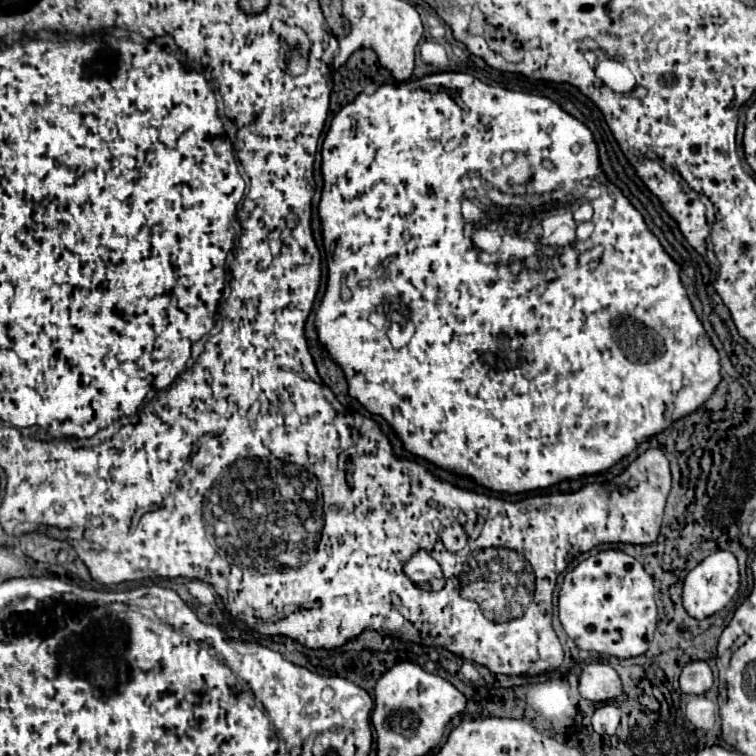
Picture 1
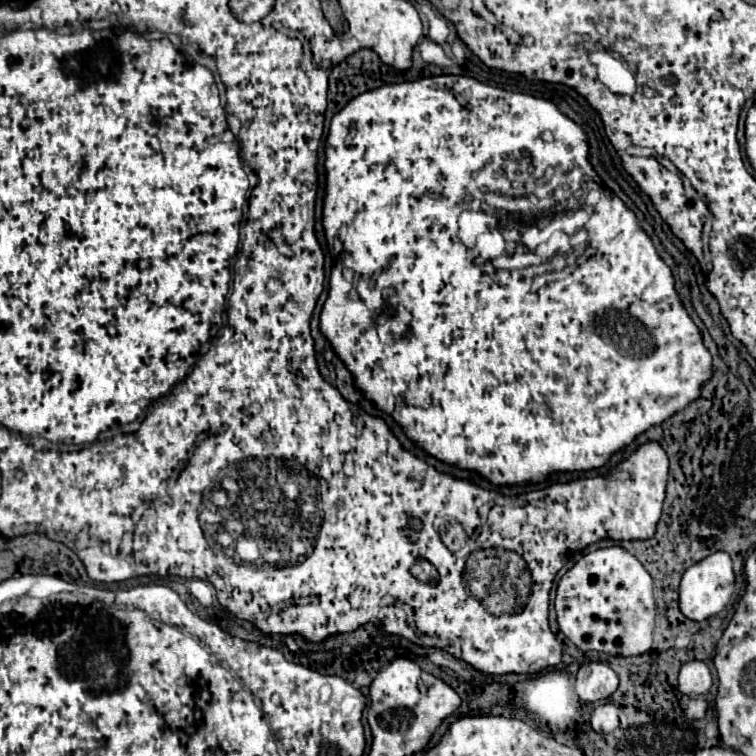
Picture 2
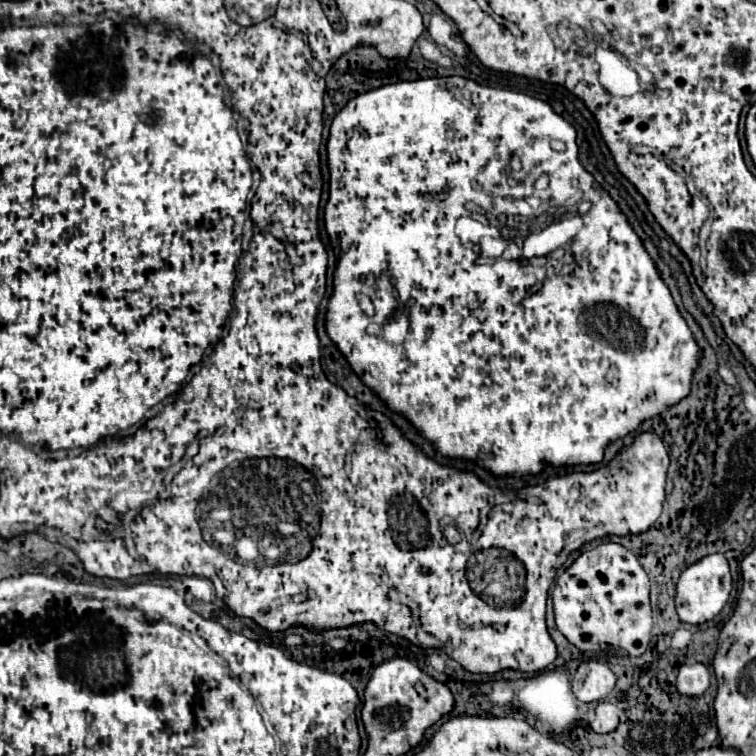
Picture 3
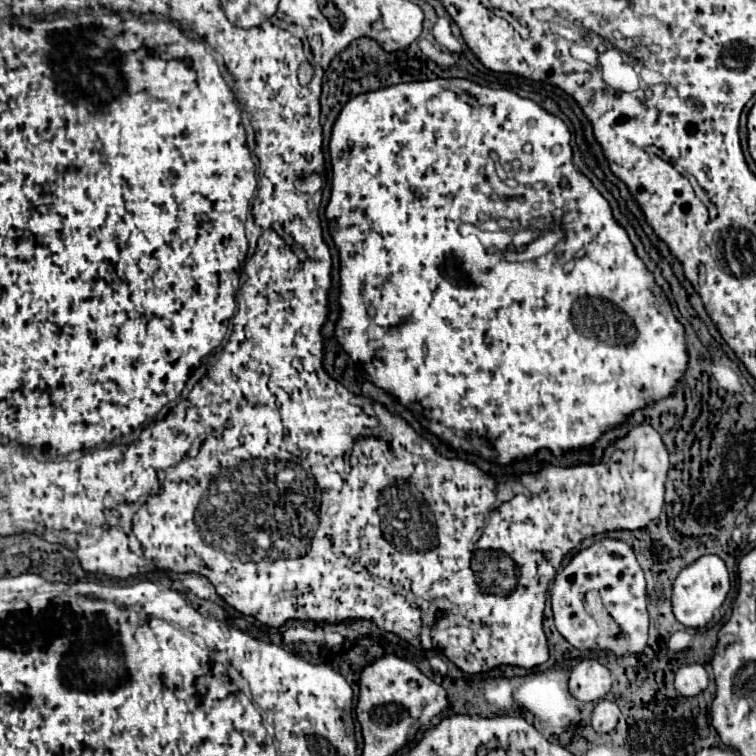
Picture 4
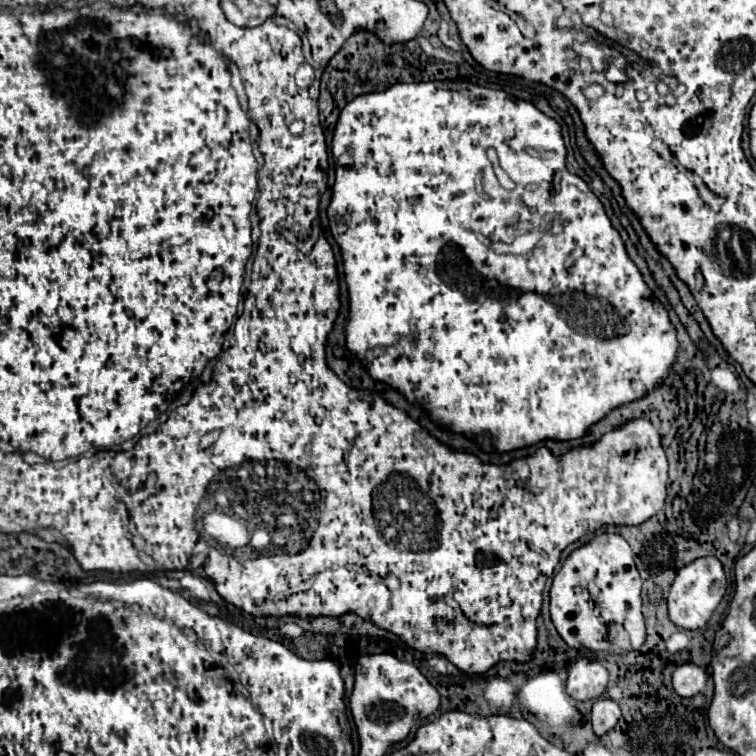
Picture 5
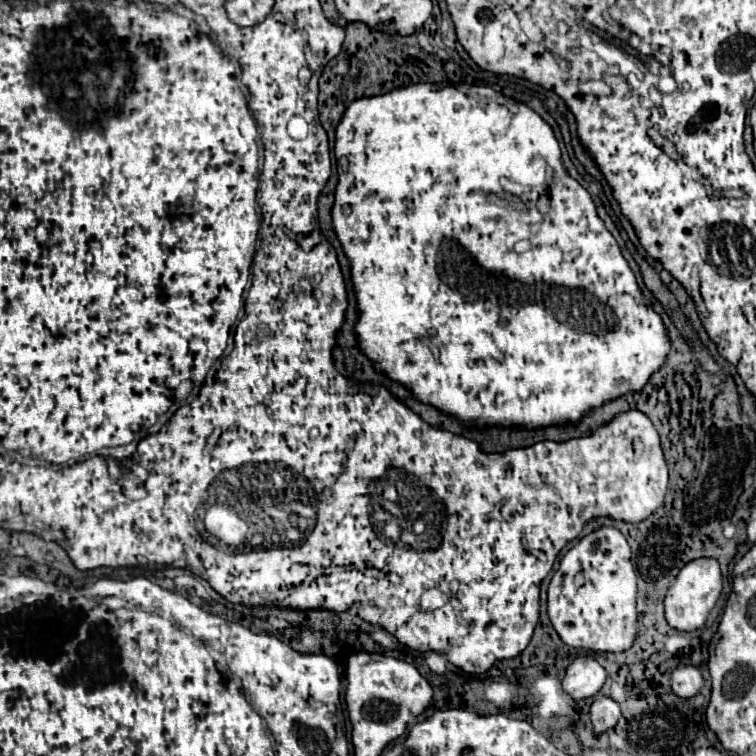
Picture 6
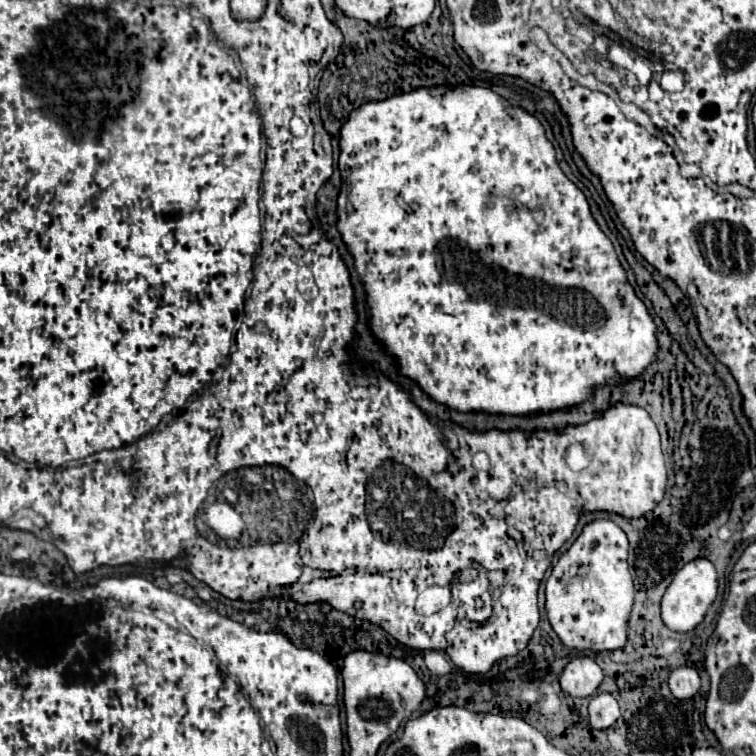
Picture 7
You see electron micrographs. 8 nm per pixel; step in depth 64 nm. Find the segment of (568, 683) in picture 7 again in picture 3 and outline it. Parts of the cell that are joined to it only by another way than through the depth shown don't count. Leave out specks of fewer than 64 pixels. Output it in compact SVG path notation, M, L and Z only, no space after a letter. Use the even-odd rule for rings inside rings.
M589 659L578 666L572 680L572 692L582 702L598 702L612 692L614 684L616 676L606 663Z

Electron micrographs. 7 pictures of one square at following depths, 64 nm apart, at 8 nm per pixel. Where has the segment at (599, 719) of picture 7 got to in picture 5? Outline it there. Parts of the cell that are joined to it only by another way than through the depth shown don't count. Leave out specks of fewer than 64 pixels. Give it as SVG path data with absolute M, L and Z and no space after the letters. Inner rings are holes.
M598 698L592 708L592 726L598 736L610 732L620 720L620 706L610 698Z

